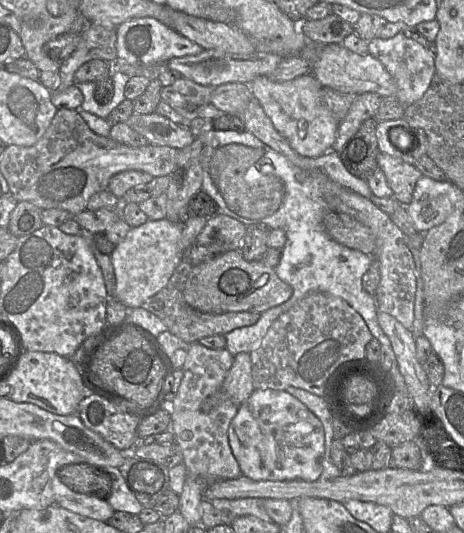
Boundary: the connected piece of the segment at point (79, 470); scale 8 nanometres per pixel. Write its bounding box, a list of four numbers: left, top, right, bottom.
[57,463,111,501]

